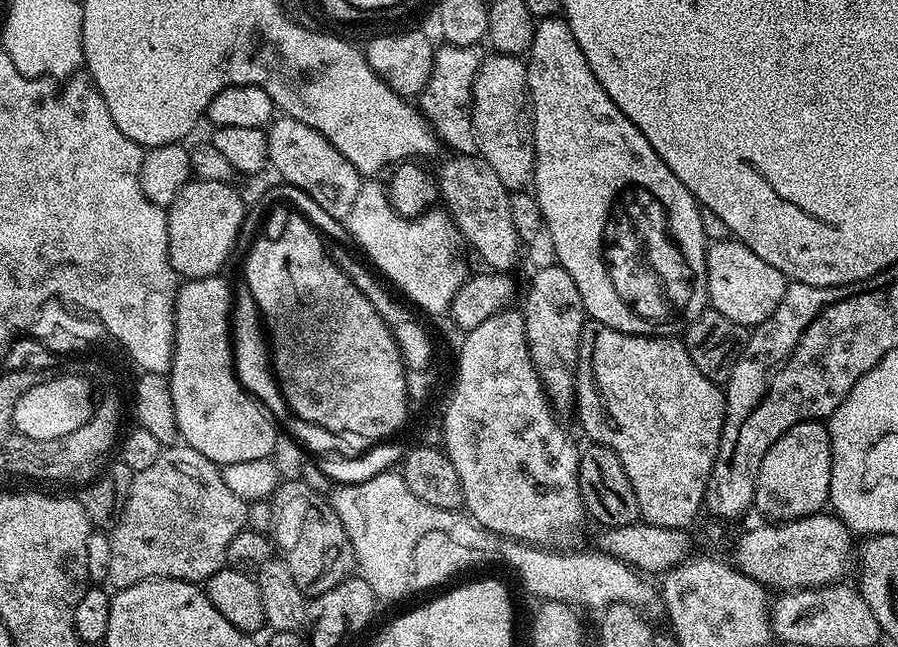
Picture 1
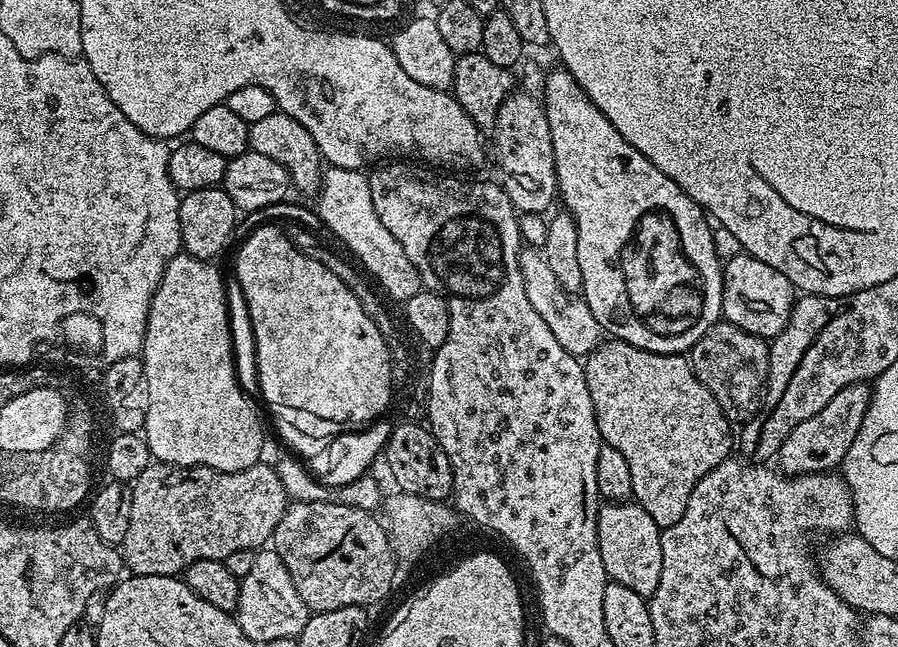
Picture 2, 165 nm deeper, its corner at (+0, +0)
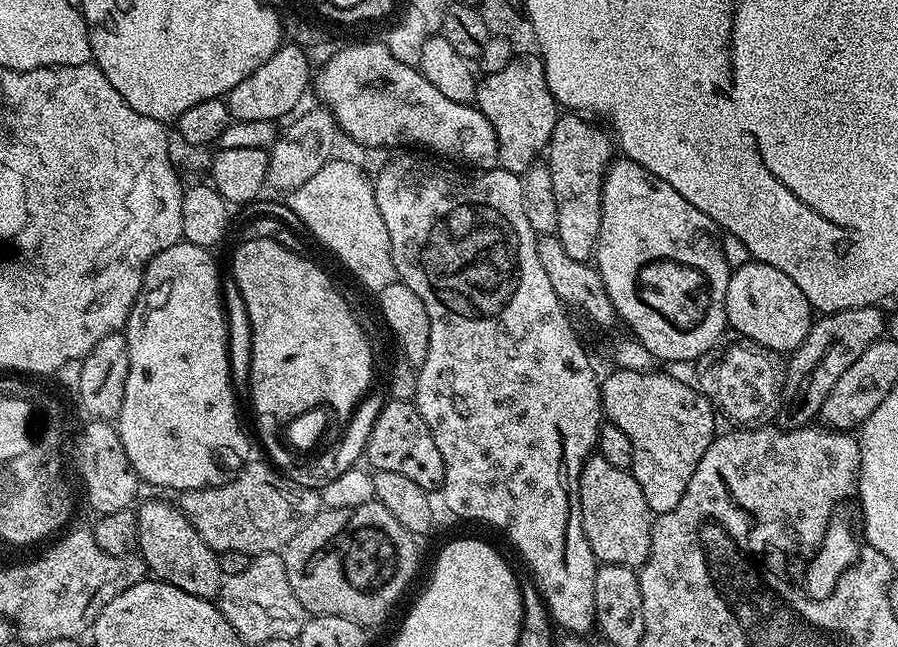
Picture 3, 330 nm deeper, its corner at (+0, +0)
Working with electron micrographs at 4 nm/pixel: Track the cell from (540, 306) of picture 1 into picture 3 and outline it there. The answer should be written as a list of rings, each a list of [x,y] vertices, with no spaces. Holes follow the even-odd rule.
[[[572,110],[557,115],[546,149],[546,163],[554,186],[554,206],[558,206],[558,226],[554,235],[560,239],[562,250],[566,250],[570,258],[591,261],[600,233],[602,186],[608,165],[614,159],[614,140],[607,131],[604,133],[595,128],[588,120],[591,119]]]

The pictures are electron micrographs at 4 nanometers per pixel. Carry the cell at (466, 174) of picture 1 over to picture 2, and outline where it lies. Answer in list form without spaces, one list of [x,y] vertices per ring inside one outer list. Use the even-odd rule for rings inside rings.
[[[531,246],[521,247],[520,269],[522,270],[522,282],[526,282],[526,298],[530,298],[530,306],[550,326],[554,338],[558,338],[562,350],[577,358],[587,358],[591,352],[596,351],[602,340],[600,323],[590,314],[590,306],[586,306],[583,295],[567,292],[558,282],[554,270],[546,263],[543,251]]]

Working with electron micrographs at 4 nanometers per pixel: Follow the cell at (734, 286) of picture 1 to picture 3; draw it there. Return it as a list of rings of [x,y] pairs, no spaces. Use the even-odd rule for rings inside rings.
[[[749,262],[739,265],[728,277],[726,306],[728,324],[745,340],[758,342],[773,354],[791,354],[803,342],[814,323],[812,303],[774,266]]]

